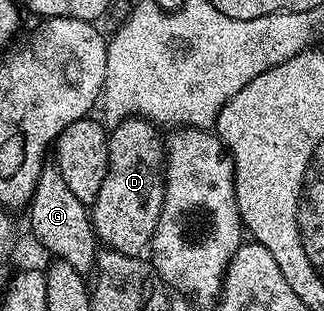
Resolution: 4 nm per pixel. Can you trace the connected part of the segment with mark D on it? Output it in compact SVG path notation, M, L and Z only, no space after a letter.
M133 115L111 130L106 179L102 179L102 188L90 207L97 242L131 257L151 246L164 202L166 145L155 128L159 129L151 120Z

